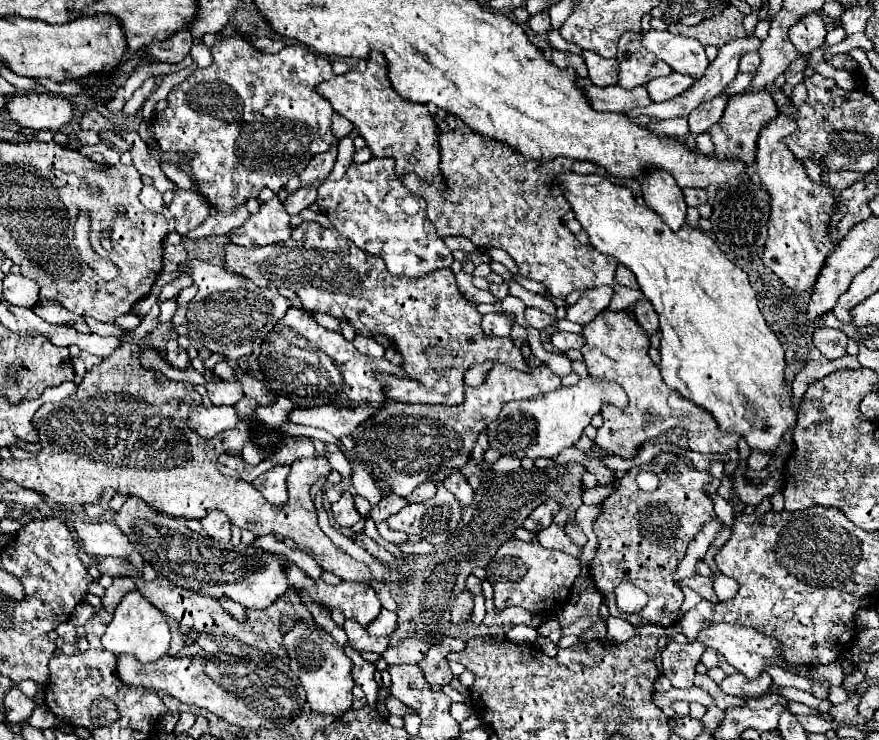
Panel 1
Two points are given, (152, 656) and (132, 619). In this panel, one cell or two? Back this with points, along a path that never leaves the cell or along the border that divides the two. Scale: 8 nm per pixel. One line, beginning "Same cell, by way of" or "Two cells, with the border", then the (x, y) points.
Same cell, by way of (136, 638)

